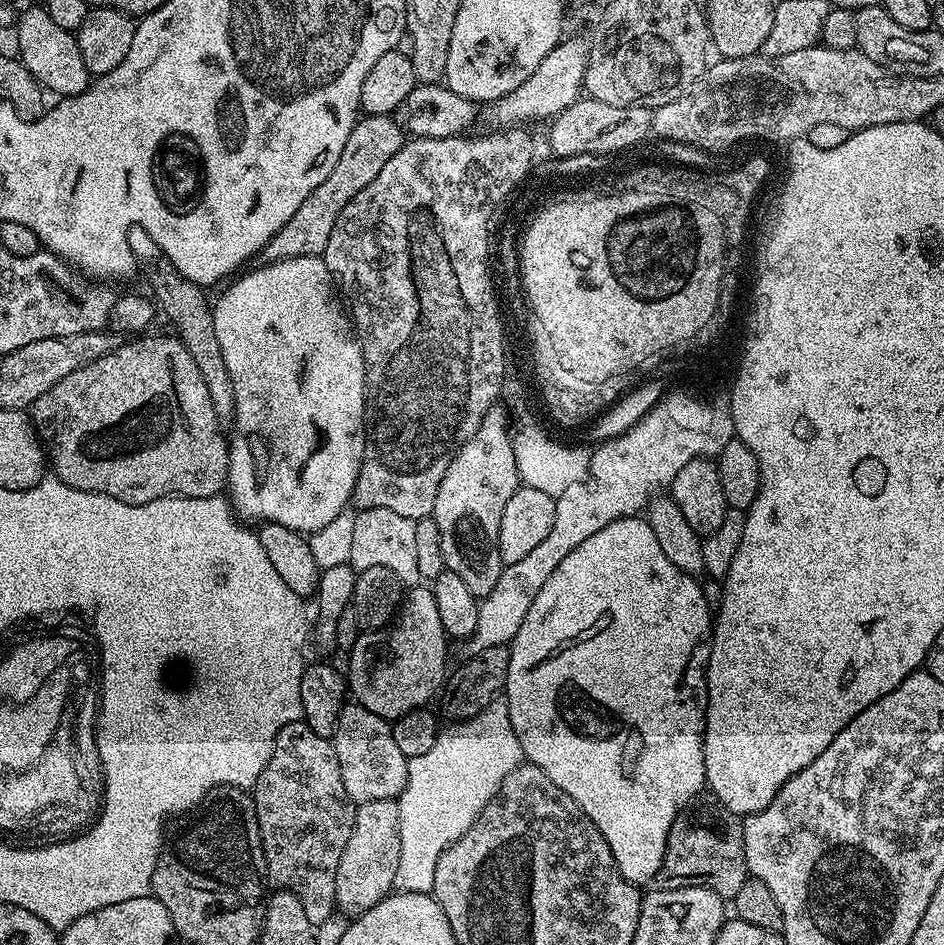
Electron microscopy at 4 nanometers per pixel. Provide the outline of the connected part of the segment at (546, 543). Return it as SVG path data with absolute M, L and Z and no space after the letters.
M684 392L664 394L628 432L597 443L591 449L587 478L574 482L574 486L566 486L566 490L556 497L554 526L550 526L550 534L546 534L546 539L534 546L526 558L501 567L498 586L479 601L478 626L474 626L466 641L469 653L481 652L490 646L511 645L534 598L538 598L538 590L546 586L546 578L558 570L570 550L582 546L590 534L598 534L598 530L610 526L610 522L640 516L653 497L671 485L674 474L678 474L686 462L719 457L726 442L734 439L736 427L732 425L731 411L724 409L723 412Z

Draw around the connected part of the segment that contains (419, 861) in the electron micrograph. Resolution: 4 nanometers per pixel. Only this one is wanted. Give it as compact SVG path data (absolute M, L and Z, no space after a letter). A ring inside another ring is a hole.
M497 698L476 716L459 721L460 732L441 731L427 754L408 758L408 781L404 787L406 830L400 834L398 874L393 889L398 892L431 893L438 858L482 814L510 774L524 760L524 751L510 726L508 701Z

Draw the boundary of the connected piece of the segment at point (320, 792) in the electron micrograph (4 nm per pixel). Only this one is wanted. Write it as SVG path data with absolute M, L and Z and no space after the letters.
M303 722L283 728L274 742L270 762L266 762L262 774L258 774L256 787L251 789L250 795L256 803L267 879L271 883L273 880L277 889L294 893L312 924L318 926L326 922L326 918L337 911L338 862L342 862L342 850L346 850L346 842L350 842L357 809L357 805L346 794L346 786L342 786L342 770L338 766L336 747L332 745L331 739L314 734L314 730L310 730L310 726Z

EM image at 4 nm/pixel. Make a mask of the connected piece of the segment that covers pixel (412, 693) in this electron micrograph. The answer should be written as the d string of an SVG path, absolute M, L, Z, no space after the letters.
M409 587L398 612L398 622L379 632L361 632L347 653L346 688L351 699L370 710L370 714L378 714L389 722L415 708L431 705L436 691L446 684L448 644L450 640L442 630L431 587Z

